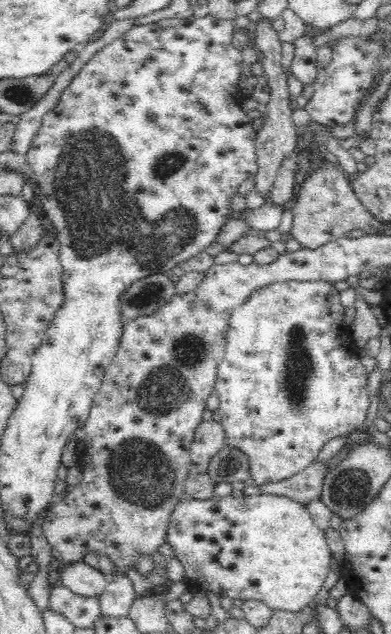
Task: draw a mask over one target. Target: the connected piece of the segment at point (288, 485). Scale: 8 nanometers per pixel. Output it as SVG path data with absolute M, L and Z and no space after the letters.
M316 460L292 477L261 485L259 493L286 496L306 505L321 497L323 479L330 471L328 463L328 461L322 463Z

